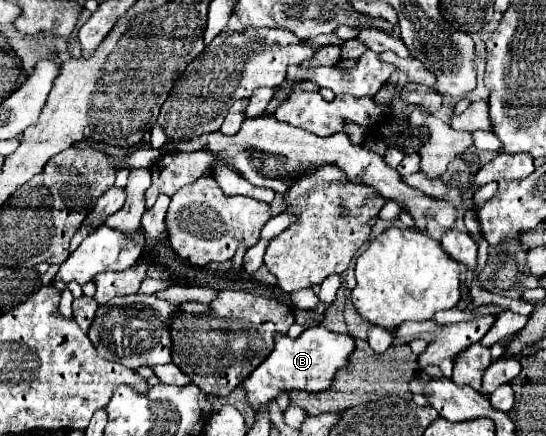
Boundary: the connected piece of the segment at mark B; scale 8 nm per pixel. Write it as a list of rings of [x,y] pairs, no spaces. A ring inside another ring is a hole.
[[[309,327],[299,339],[289,339],[287,335],[275,335],[273,353],[243,381],[245,401],[251,409],[273,403],[281,393],[289,395],[291,391],[321,393],[333,389],[335,371],[347,367],[349,355],[355,351],[355,339],[347,333],[333,333],[325,327]]]

